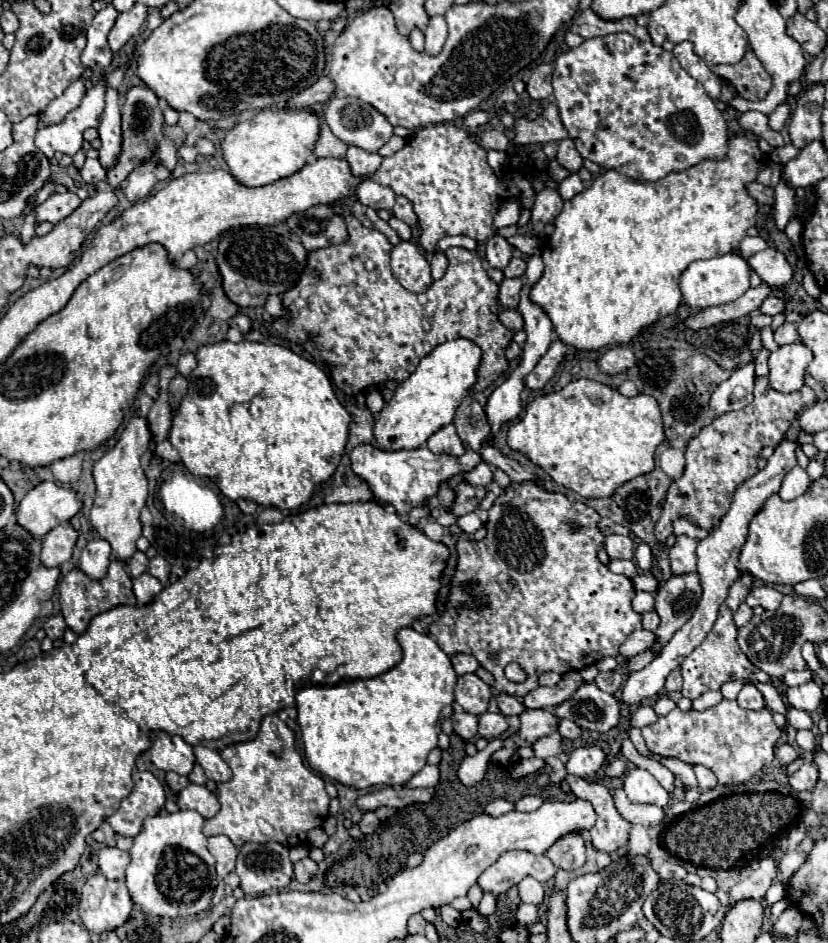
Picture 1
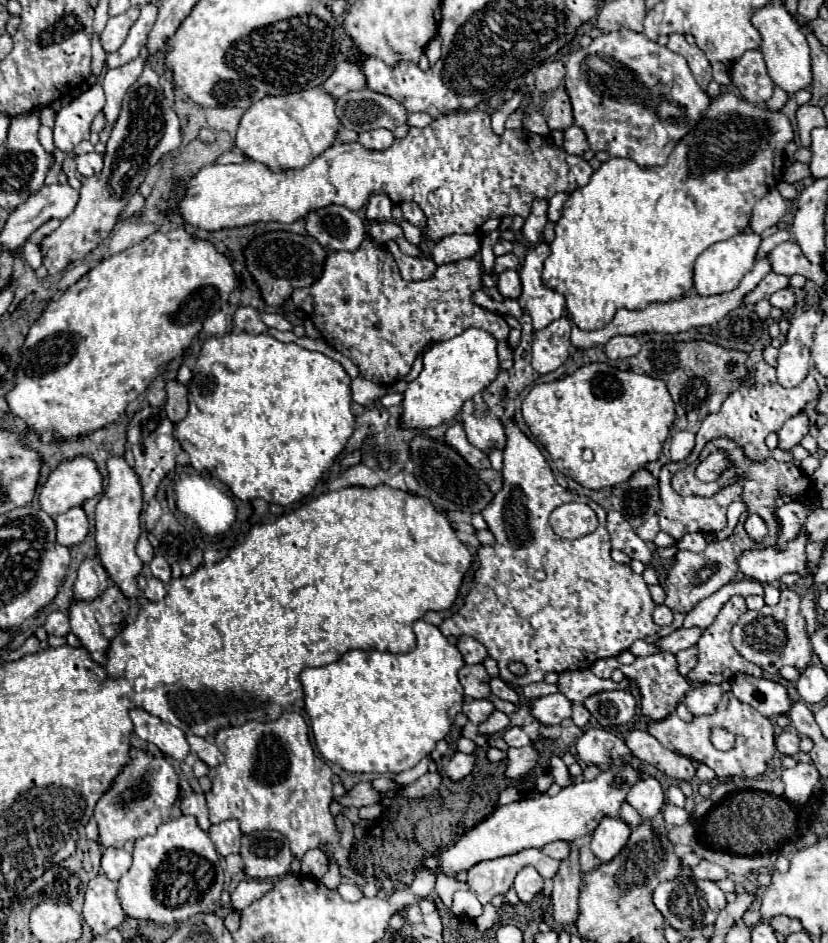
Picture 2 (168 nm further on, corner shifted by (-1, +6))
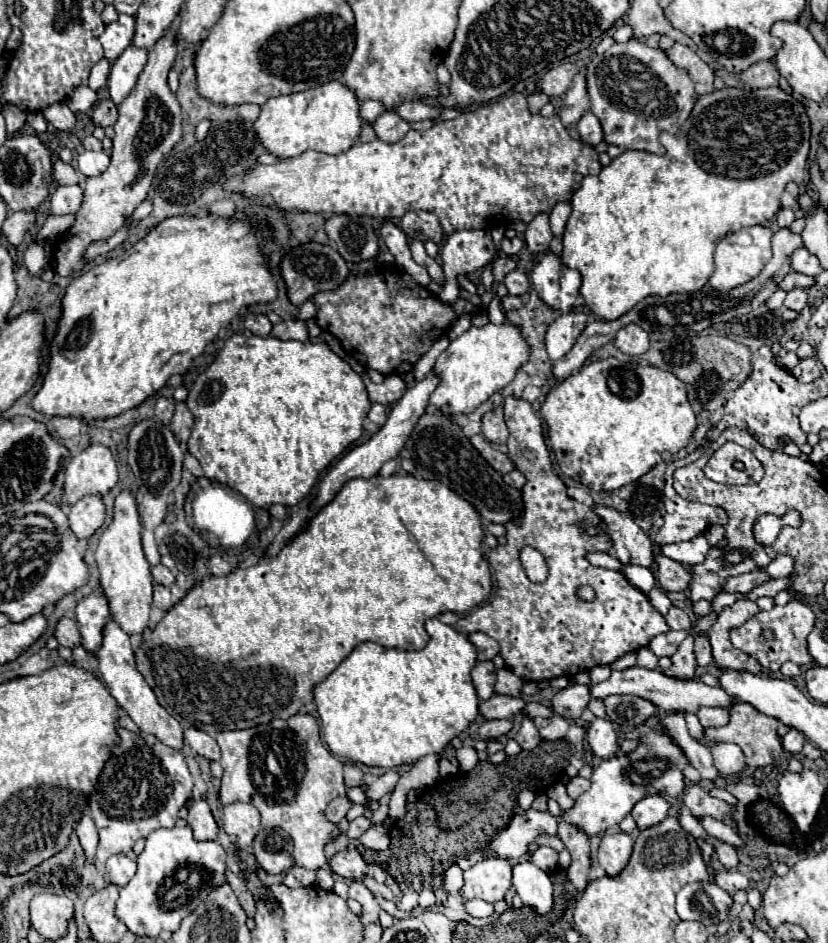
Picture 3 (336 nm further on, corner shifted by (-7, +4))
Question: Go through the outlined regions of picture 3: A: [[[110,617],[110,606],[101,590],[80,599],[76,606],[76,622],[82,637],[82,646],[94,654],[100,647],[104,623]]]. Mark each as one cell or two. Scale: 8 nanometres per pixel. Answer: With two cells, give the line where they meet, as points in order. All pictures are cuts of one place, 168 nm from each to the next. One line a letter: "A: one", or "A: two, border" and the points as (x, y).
A: one

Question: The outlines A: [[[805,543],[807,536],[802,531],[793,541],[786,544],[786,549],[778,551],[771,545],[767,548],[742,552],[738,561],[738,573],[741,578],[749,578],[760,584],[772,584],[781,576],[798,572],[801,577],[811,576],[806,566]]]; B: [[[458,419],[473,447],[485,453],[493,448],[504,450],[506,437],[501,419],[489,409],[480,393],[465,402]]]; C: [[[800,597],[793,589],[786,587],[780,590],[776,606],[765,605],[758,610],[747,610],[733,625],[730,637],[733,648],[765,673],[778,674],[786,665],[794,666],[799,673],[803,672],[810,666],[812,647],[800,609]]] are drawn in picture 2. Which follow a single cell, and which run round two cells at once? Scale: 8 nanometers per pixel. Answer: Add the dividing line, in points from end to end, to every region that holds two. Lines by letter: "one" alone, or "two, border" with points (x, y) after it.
A: one
B: one
C: one

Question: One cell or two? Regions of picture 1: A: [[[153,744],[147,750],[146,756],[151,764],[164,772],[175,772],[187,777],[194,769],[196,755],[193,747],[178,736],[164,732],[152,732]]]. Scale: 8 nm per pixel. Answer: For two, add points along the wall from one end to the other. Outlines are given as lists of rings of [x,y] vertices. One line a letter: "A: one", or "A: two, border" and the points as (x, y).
A: one

